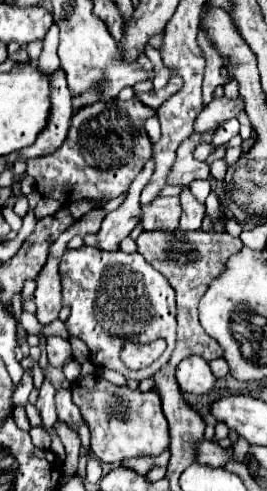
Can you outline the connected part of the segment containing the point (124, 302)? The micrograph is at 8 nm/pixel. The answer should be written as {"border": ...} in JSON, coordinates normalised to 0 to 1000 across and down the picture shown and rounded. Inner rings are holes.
{"border":[[[311,499],[303,507],[251,507],[228,540],[236,617],[258,617],[266,642],[243,654],[251,670],[311,690],[341,715],[341,735],[386,752],[431,752],[476,772],[543,772],[596,756],[655,711],[655,593],[618,564],[581,552],[521,515],[401,515],[356,511],[356,503]],[[581,690],[625,695],[625,715],[573,743],[528,756],[491,756],[453,735],[453,711],[476,695],[566,699]]]}

